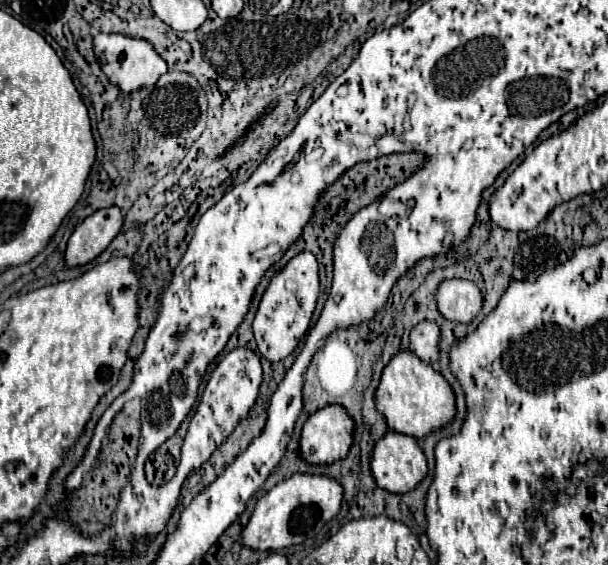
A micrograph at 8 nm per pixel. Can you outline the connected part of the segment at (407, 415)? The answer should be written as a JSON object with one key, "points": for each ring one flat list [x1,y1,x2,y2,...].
{"points":[[399,352,383,370,381,384,377,388,377,408,385,416,391,430,409,434,415,438,425,438,437,428,445,428,455,418,455,394,447,380,425,364,413,352]]}

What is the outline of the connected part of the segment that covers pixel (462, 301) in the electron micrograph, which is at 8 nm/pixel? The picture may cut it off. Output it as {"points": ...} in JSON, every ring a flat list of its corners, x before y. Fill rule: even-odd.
{"points":[[445,280,437,290,437,308,447,320,469,324,479,314,481,306,481,290,471,280]]}

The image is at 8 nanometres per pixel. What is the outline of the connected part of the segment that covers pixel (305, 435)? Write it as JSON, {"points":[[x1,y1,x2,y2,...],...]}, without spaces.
{"points":[[341,404,317,410,303,426,301,456,311,464,329,464,349,454,353,444,355,420]]}

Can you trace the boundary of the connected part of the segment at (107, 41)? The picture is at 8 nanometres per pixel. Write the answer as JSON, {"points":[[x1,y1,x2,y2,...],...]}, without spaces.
{"points":[[97,34,93,40,95,56,99,58,101,70,109,76,113,84,117,84,123,92,135,92,143,86,153,86,159,76,167,72,167,62,155,52,153,44,141,38,131,38,125,34]]}

